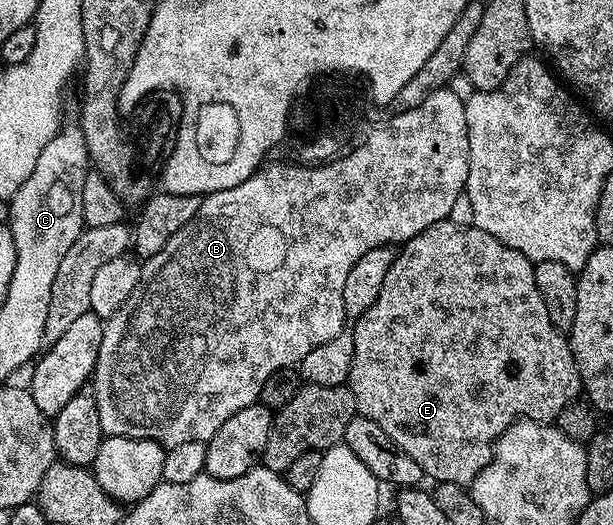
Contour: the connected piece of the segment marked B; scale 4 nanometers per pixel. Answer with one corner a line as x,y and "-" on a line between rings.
447,86
429,92
420,106
412,106
412,110
394,112
393,115
394,124
382,128
382,132
374,132
374,136
370,136
370,144
354,152
350,160
342,160
342,164
307,170
296,163
272,162
270,172
262,173
258,180
250,180
250,184
234,188
234,192
222,192
222,196
214,196
214,200
200,200
192,222
176,230
160,254
145,257
136,290
132,290
128,302
124,302
124,306
120,306
120,310
116,310
116,314
105,321
102,329
92,391
96,398
96,411
100,414
103,437
127,436
155,440
165,449
181,446
184,442
210,440
212,434
216,434
216,430
220,430
220,426
224,426
224,422
236,414
236,410
259,403
264,382
268,382
268,377
276,374
276,370
294,368
304,354
316,350
316,346
324,346
324,342
344,331
348,324
344,314
344,282
362,255
385,244
401,246
416,238
416,234
428,230
428,226
449,217
456,198
465,193
468,178
466,102
461,101

